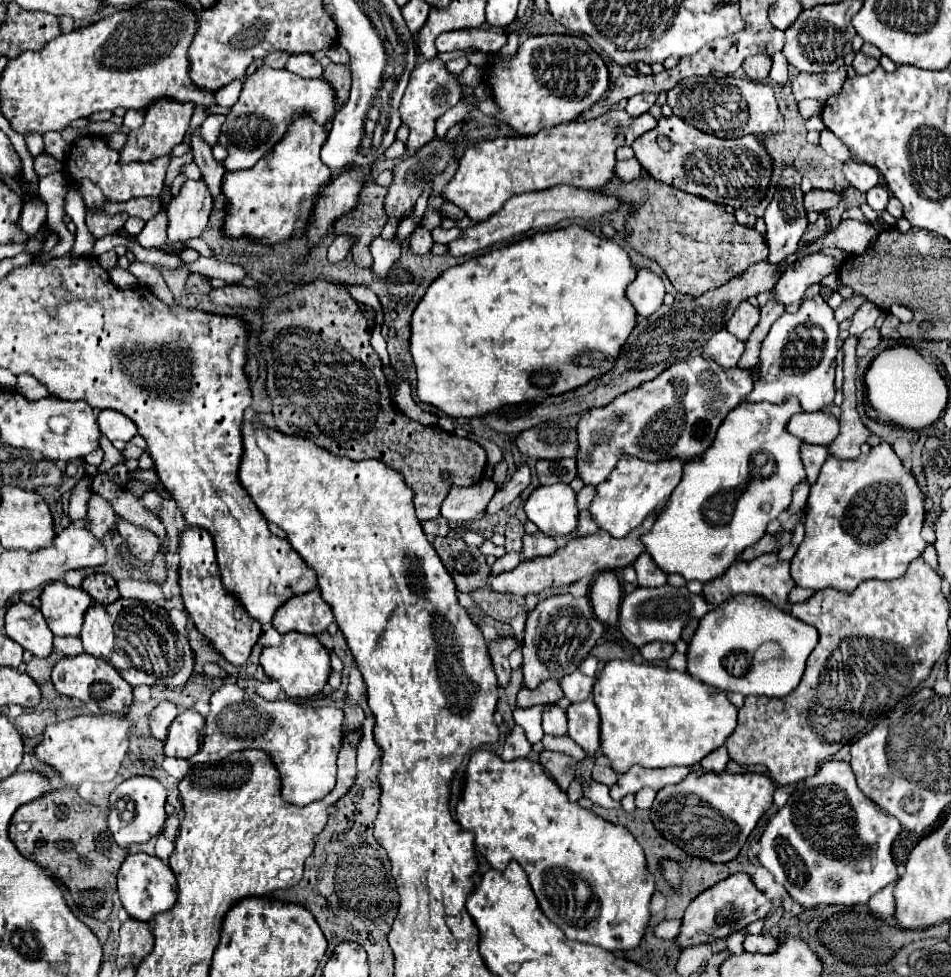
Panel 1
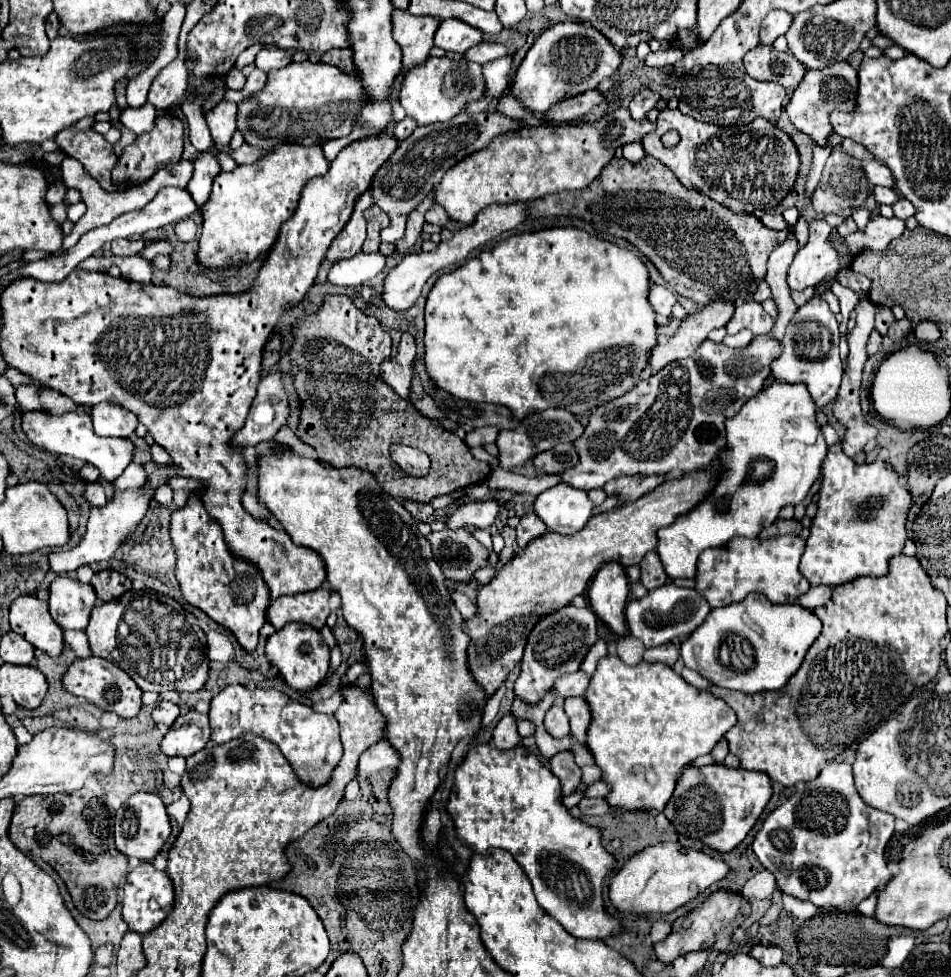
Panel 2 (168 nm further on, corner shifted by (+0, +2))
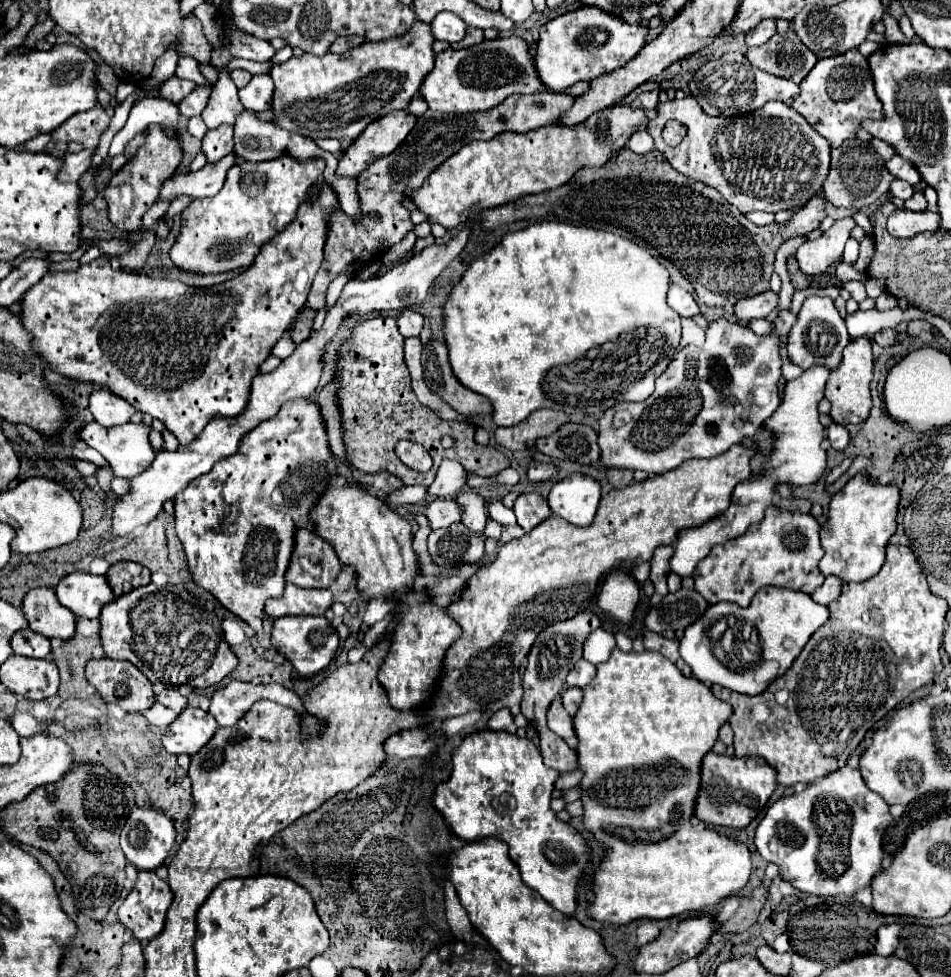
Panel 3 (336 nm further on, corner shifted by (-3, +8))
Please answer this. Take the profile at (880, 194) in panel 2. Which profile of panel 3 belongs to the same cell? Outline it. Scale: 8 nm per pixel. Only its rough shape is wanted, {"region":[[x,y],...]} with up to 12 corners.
{"region":[[901,179],[891,183],[891,195],[909,199],[915,189]]}

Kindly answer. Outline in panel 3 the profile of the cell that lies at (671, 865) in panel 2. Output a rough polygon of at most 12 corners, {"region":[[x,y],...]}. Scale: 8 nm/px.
{"region":[[657,651],[573,717],[591,919],[707,911],[749,847],[695,831],[731,713]]}

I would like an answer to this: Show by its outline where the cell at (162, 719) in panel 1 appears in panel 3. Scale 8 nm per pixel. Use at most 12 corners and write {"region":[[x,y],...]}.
{"region":[[165,687],[157,701],[181,713],[187,697],[175,687]]}

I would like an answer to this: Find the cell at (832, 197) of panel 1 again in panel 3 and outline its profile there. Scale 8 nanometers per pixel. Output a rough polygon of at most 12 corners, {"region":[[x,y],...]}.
{"region":[[867,141],[831,151],[825,197],[863,209],[895,177]]}

